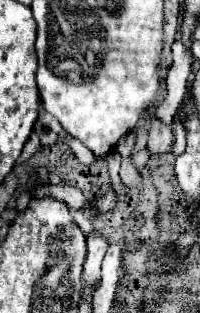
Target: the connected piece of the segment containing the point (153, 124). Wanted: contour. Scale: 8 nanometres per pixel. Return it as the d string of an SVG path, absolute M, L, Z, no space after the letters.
M147 116L149 118L149 150L153 154L161 154L161 152L169 152L173 146L173 132L169 126L161 124L155 116Z

